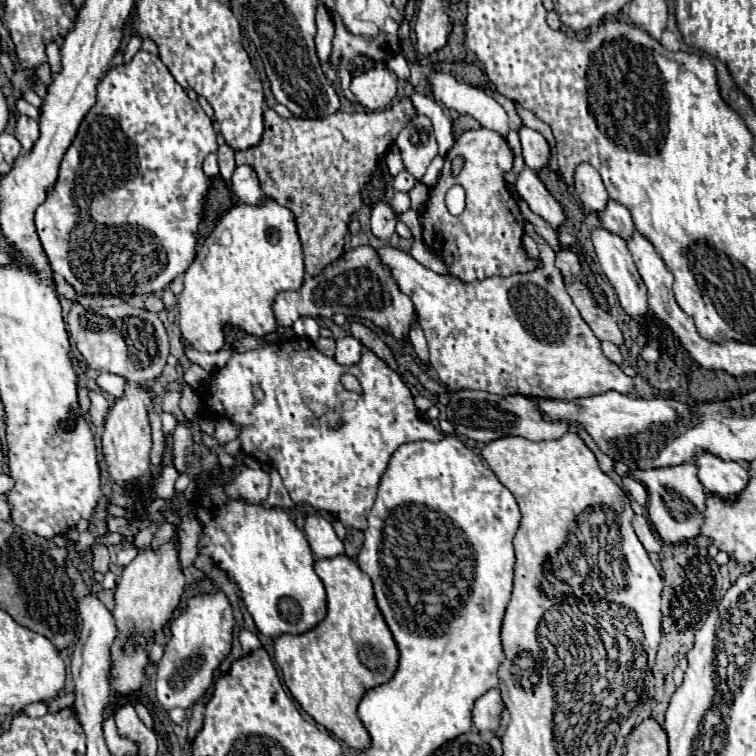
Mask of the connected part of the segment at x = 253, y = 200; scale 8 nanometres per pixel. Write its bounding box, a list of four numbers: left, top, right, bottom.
[232,165,264,205]

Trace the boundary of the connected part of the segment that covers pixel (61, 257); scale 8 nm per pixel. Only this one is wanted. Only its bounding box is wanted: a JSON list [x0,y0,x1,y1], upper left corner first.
[36,51,218,295]

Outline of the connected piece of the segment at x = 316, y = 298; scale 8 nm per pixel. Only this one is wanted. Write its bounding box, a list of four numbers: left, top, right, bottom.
[274,245,416,341]

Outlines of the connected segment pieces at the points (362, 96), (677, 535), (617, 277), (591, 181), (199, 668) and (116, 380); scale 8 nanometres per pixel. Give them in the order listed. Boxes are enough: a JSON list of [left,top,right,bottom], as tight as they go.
[[350,61,396,109],[630,463,708,543],[592,229,648,319],[574,163,608,217],[156,591,234,709],[94,373,126,399]]

